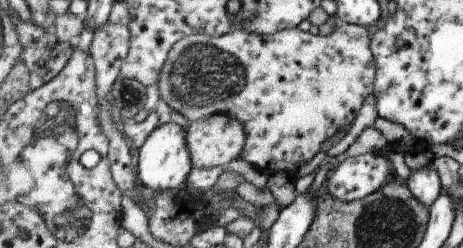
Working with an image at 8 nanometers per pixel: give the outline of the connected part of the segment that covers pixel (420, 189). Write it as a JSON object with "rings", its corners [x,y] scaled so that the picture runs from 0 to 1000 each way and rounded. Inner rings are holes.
{"rings":[[[933,657],[929,673],[890,690],[875,734],[890,778],[927,839],[935,831],[959,762],[950,702],[937,681]]]}

